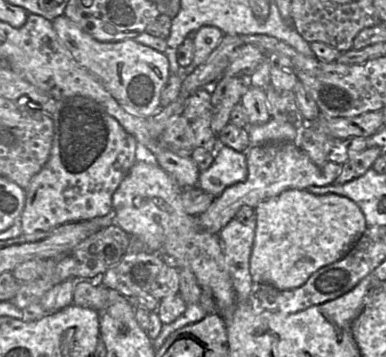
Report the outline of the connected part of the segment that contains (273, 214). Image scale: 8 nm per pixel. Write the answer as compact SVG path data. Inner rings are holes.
M288 189L259 203L255 208L255 216L250 274L253 282L268 284L278 290L302 286L315 271L344 257L367 229L365 216L358 205L351 199L334 193L314 195L307 190Z

